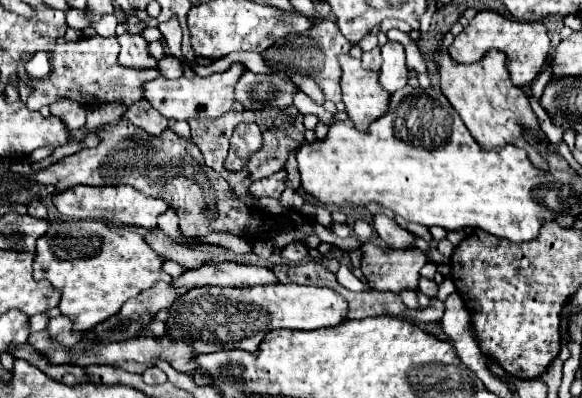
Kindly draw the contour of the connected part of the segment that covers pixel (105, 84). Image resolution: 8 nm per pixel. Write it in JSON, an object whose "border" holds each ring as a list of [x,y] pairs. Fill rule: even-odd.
{"border":[[[83,37],[77,42],[56,44],[52,50],[51,73],[45,79],[35,81],[35,93],[29,97],[27,107],[31,111],[39,111],[43,105],[51,105],[61,97],[79,99],[79,103],[121,103],[127,109],[143,99],[143,83],[147,81],[147,71],[125,73],[121,65],[117,65],[119,42],[117,37]],[[71,93],[79,93],[81,97],[71,97]]]}

